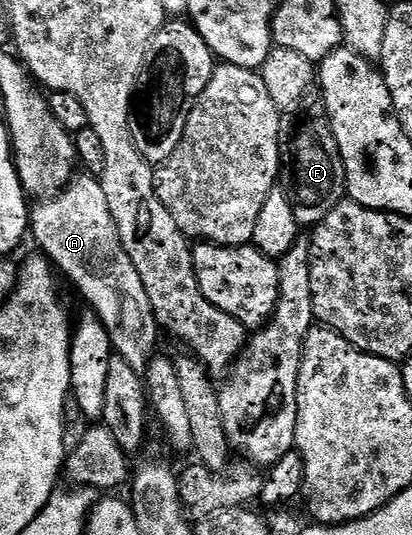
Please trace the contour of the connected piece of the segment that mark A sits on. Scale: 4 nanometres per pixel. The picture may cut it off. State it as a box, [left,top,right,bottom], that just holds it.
[24,124,159,375]

